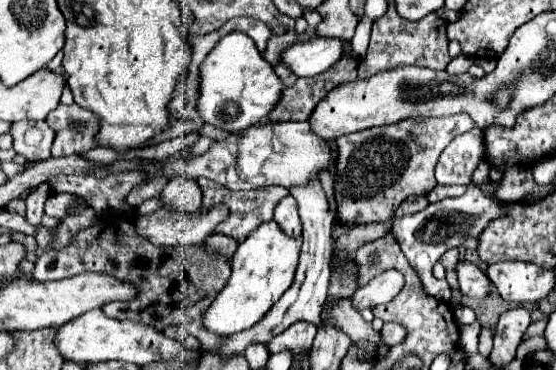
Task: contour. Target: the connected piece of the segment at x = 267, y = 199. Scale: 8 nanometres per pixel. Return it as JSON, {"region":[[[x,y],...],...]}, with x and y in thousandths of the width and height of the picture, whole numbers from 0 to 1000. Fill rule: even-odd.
{"region":[[[358,484],[354,500],[362,500],[362,516],[365,516],[362,576],[369,576],[369,570],[376,570],[390,554],[405,554],[412,565],[412,586],[397,603],[397,614],[387,614],[383,630],[408,624],[408,635],[426,646],[430,657],[433,657],[433,646],[441,646],[448,635],[448,624],[462,619],[477,597],[487,597],[491,592],[491,565],[516,527],[513,505],[480,505],[480,511],[462,511],[462,516],[408,516],[397,500],[387,500],[376,484]]]}

